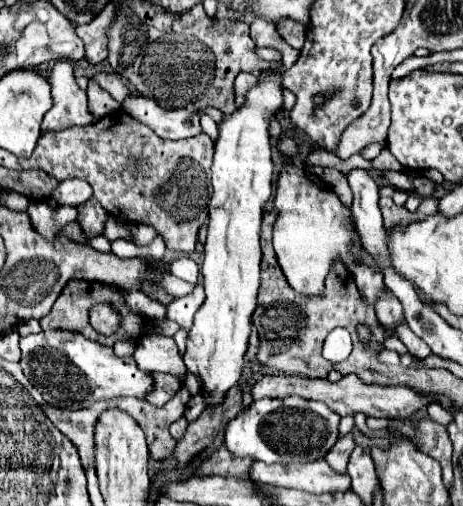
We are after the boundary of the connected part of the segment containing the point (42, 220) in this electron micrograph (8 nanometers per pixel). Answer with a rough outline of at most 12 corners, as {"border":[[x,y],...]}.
{"border":[[31,202],[27,214],[43,238],[57,234],[73,220],[71,206],[49,208],[47,202]]}

